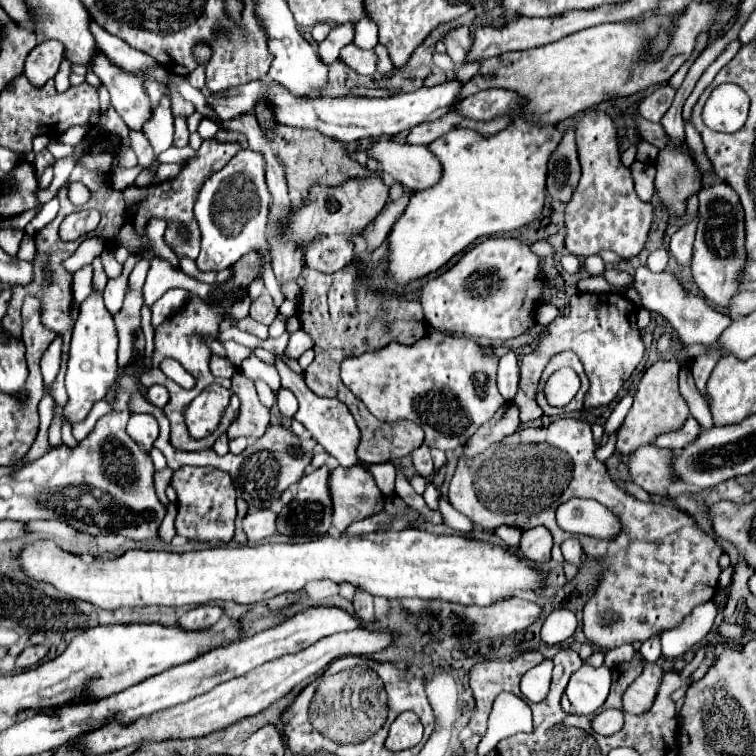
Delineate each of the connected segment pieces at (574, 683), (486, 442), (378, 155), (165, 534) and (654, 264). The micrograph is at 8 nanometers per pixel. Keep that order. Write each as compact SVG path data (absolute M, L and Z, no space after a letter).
M582 665L576 673L572 673L566 697L572 703L574 715L592 715L596 713L610 691L610 669L608 667L590 667Z
M506 403L504 407L500 407L500 411L496 411L496 415L488 423L484 423L468 439L468 443L464 445L464 457L474 459L482 455L482 451L486 451L492 443L500 443L504 437L518 431L518 427L520 427L520 419L516 407L514 403Z
M392 139L374 141L366 147L366 155L382 165L382 171L394 181L410 189L430 187L440 179L440 163L422 145L398 143Z
M170 503L170 505L168 505L168 513L166 513L164 521L160 523L160 531L158 531L158 537L160 537L164 543L170 543L172 537L176 535L176 531L174 531L174 517L176 517L176 505Z
M656 249L648 257L648 269L654 273L662 273L666 269L666 263L668 263L668 251L666 249Z

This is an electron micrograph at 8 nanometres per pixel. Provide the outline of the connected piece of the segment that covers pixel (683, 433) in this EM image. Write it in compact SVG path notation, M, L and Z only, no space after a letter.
M688 417L684 427L672 435L660 435L660 439L656 439L654 445L658 447L670 447L670 449L684 449L686 445L690 445L692 441L696 441L696 437L702 433L702 427L698 425L698 421L694 417Z

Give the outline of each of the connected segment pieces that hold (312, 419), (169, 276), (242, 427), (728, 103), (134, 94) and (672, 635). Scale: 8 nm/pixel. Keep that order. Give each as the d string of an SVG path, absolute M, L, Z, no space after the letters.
M274 357L276 359L276 369L282 377L282 387L294 391L294 395L298 397L300 401L300 409L296 411L294 419L300 421L308 433L344 467L352 467L358 463L358 457L356 457L356 447L360 443L360 433L358 433L358 427L354 423L354 417L352 413L348 411L348 407L344 403L340 403L338 399L326 399L326 397L320 397L320 395L314 395L308 385L304 383L304 377L294 373L286 363L284 359L280 357Z
M156 257L150 263L150 271L148 271L148 277L146 277L146 283L144 283L144 303L148 307L152 307L152 303L156 303L156 299L162 297L172 287L186 289L206 303L212 303L218 290L222 288L218 285L204 285L204 283L188 277L186 273L176 271L168 261Z
M236 369L232 377L232 393L240 397L240 415L228 429L228 439L246 437L246 439L260 439L270 423L270 411L260 403L256 387L248 377Z
M732 83L712 91L704 105L704 123L722 133L738 131L748 117L748 95Z
M94 51L88 69L96 73L100 81L108 87L112 107L120 113L124 123L130 129L142 129L142 125L150 119L152 103L146 95L140 75L124 71L122 67L112 63L102 51Z
M712 601L696 607L688 619L676 629L668 629L660 635L662 655L668 659L676 659L698 645L712 629L716 617L716 605Z

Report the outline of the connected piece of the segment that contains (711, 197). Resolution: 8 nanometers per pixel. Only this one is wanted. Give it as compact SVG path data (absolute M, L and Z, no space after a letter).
M712 183L698 191L700 209L698 209L698 229L694 239L694 257L692 257L692 275L700 291L718 305L728 305L736 295L738 283L736 277L744 269L744 211L740 207L738 195L728 187L728 183Z

